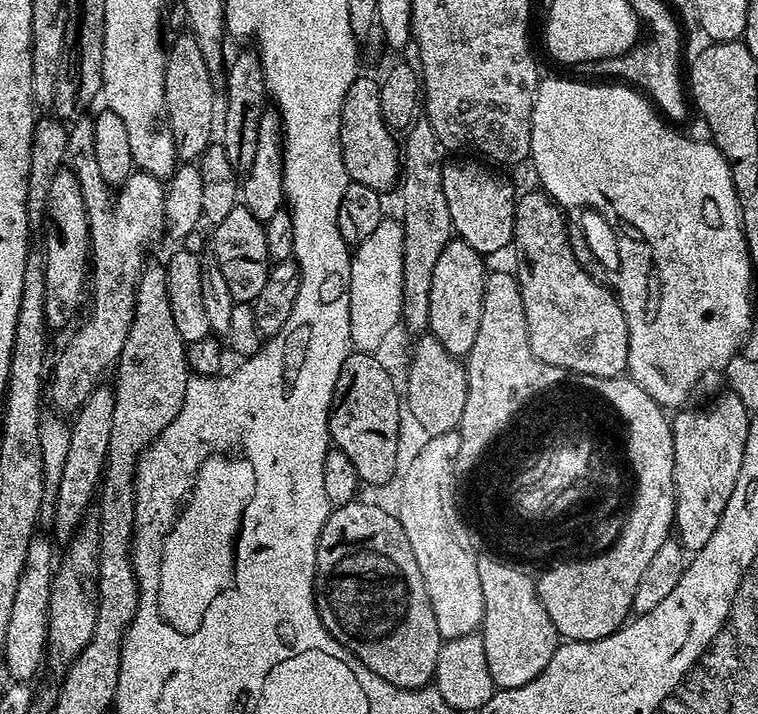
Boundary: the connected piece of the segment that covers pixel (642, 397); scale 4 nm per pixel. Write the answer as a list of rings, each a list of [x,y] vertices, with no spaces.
[[[600,378],[596,389],[620,412],[628,427],[626,447],[628,462],[634,469],[634,491],[624,528],[603,552],[582,560],[556,562],[539,573],[538,598],[565,641],[606,638],[624,627],[646,566],[654,562],[662,542],[673,535],[676,523],[674,438],[669,413],[630,378]]]

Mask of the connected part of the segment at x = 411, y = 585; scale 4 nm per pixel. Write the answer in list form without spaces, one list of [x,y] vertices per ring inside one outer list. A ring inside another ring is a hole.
[[[353,502],[333,507],[328,513],[327,522],[322,526],[320,540],[316,544],[316,609],[328,633],[331,636],[343,637],[347,647],[351,648],[355,656],[371,672],[378,674],[378,678],[386,678],[386,682],[390,682],[399,688],[411,688],[413,690],[427,688],[433,683],[436,674],[436,663],[438,662],[442,637],[438,630],[438,622],[434,622],[434,606],[430,606],[430,594],[426,590],[426,582],[422,578],[418,558],[414,558],[414,549],[406,538],[406,530],[402,530],[399,515],[392,513],[391,516],[386,509],[379,508],[376,504],[360,503]]]

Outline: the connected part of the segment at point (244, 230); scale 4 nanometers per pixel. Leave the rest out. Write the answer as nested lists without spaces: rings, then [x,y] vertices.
[[[238,206],[222,218],[210,232],[210,250],[221,267],[222,275],[226,278],[230,294],[236,302],[254,302],[258,294],[262,294],[262,286],[266,286],[266,278],[270,261],[268,259],[268,243],[264,233],[264,224],[250,210]]]

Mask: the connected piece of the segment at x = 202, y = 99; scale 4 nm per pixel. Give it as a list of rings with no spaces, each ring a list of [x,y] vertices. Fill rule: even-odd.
[[[190,34],[183,35],[173,42],[164,57],[164,116],[177,157],[184,162],[196,162],[214,140],[212,127],[218,124],[218,88],[210,78],[210,70],[206,70],[206,58],[202,58],[198,42]]]

